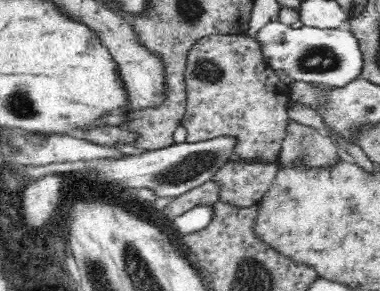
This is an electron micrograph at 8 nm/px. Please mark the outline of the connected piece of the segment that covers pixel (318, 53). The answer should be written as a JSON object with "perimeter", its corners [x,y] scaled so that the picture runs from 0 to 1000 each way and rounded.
{"perimeter":[[[739,76],[708,79],[676,103],[666,131],[697,234],[766,278],[895,296],[945,268],[950,251],[945,155],[911,89],[897,100],[839,100],[832,89],[774,96]]]}

